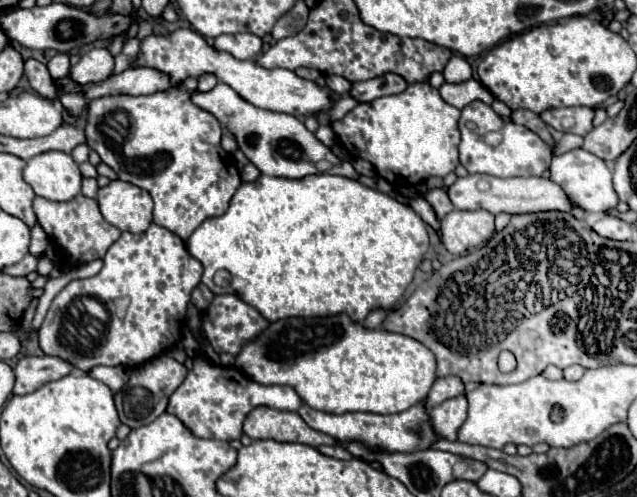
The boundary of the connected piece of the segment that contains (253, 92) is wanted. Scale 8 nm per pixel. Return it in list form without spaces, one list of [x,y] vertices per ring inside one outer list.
[[[177,29],[167,35],[151,33],[141,41],[139,53],[131,67],[151,67],[159,69],[161,73],[167,73],[171,77],[171,85],[181,85],[187,77],[199,79],[205,73],[215,73],[215,77],[229,85],[233,91],[237,91],[239,97],[249,101],[251,105],[267,111],[279,111],[289,113],[297,119],[305,119],[309,115],[325,113],[331,107],[329,91],[321,89],[315,81],[305,81],[297,77],[289,69],[263,69],[261,65],[255,65],[255,59],[239,61],[231,53],[219,51],[213,45],[209,45],[197,31],[193,29]]]

